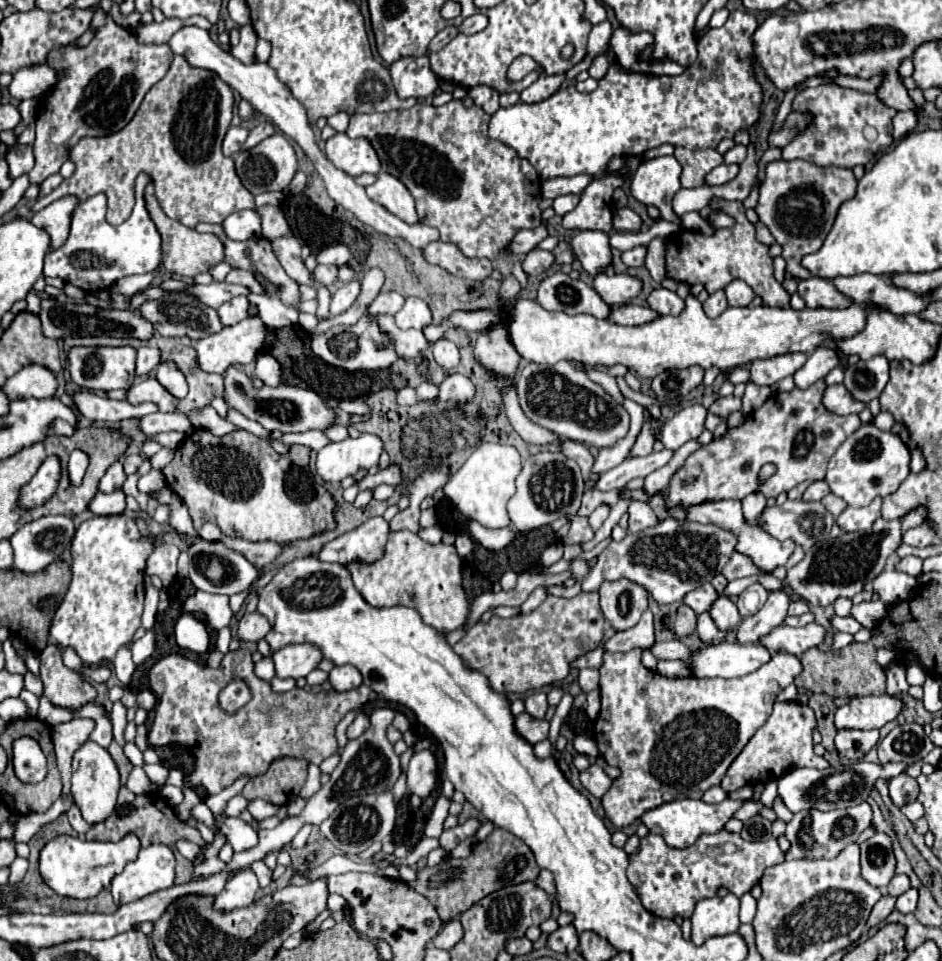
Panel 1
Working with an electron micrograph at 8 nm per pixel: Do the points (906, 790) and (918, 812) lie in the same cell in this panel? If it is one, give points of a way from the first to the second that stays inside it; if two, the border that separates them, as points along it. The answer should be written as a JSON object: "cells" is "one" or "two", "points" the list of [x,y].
{"cells":"two","points":[[900,807],[905,806],[910,802],[915,802],[918,799]]}

